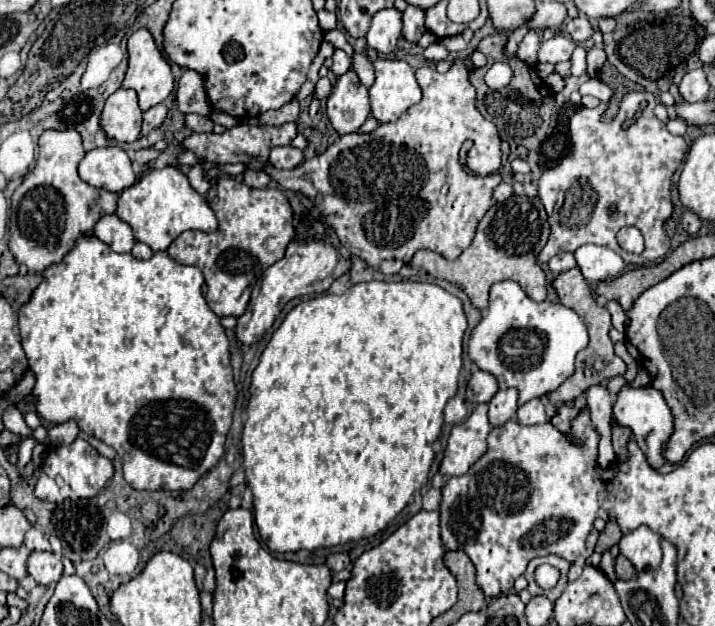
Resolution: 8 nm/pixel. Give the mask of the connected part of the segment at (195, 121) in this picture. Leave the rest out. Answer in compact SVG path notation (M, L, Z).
M185 115L185 125L191 129L191 131L199 131L199 133L209 133L213 131L213 121L209 117L203 117L203 115Z

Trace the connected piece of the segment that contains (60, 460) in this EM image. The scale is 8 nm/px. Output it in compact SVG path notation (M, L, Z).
M75 439L67 447L57 447L49 451L41 467L35 495L51 503L61 503L65 499L83 499L83 497L87 499L87 497L95 497L111 477L113 477L111 459L99 455L97 449L93 449L85 439Z

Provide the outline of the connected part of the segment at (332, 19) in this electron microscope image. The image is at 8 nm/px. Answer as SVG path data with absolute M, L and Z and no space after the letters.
M325 9L317 12L317 17L319 20L319 25L322 30L329 31L333 30L337 26L337 18L335 13L328 12Z

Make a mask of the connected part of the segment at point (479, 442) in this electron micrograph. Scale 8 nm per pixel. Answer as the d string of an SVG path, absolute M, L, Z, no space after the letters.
M477 405L477 409L463 423L457 423L451 429L439 473L447 477L465 475L471 463L475 463L475 459L487 451L489 431L491 427L487 421L487 405Z

